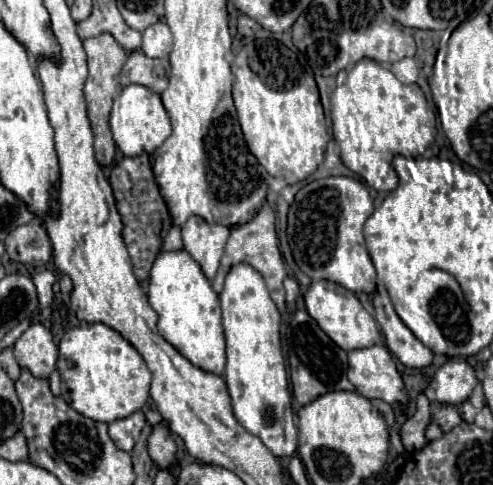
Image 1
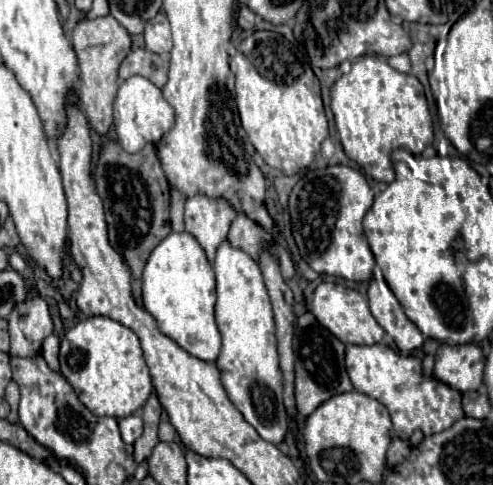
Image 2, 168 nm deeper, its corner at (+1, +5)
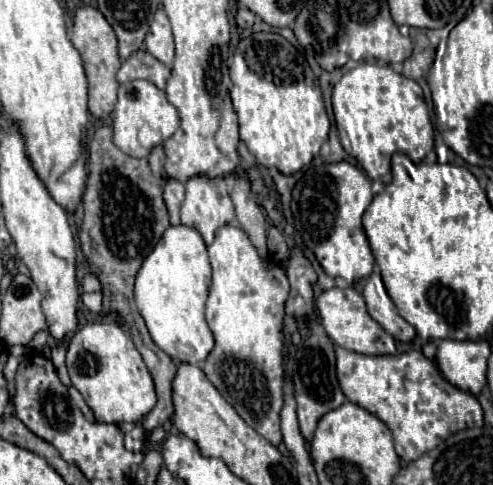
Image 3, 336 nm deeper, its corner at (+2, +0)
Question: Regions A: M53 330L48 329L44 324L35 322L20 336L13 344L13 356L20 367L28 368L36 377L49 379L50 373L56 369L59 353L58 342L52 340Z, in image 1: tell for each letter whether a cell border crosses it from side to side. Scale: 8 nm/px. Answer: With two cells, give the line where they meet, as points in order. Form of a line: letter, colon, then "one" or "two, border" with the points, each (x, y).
A: one

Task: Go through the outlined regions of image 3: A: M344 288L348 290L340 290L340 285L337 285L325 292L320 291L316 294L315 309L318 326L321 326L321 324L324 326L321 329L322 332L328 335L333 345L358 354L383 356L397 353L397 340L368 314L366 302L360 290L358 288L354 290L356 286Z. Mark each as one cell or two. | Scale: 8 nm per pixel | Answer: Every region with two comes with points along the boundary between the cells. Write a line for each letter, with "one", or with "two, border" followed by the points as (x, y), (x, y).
A: one

